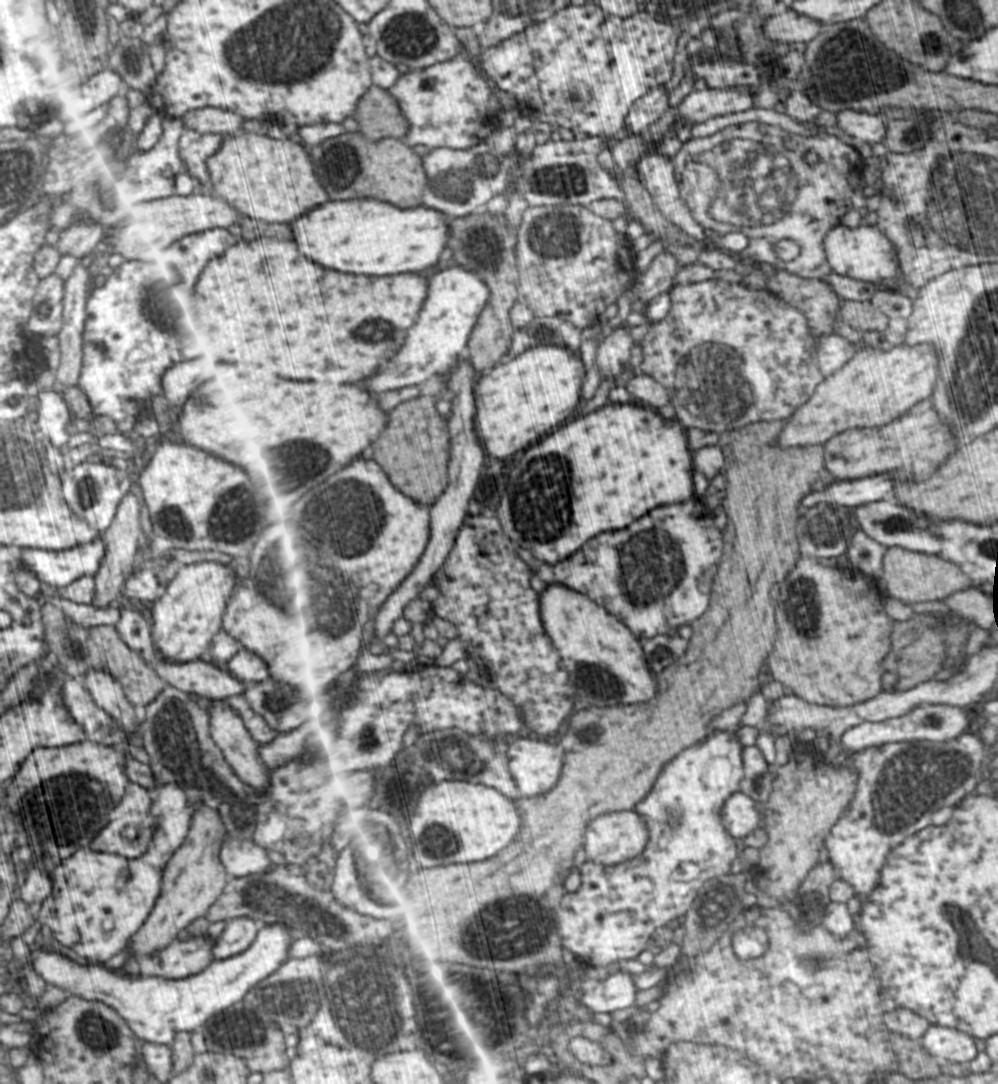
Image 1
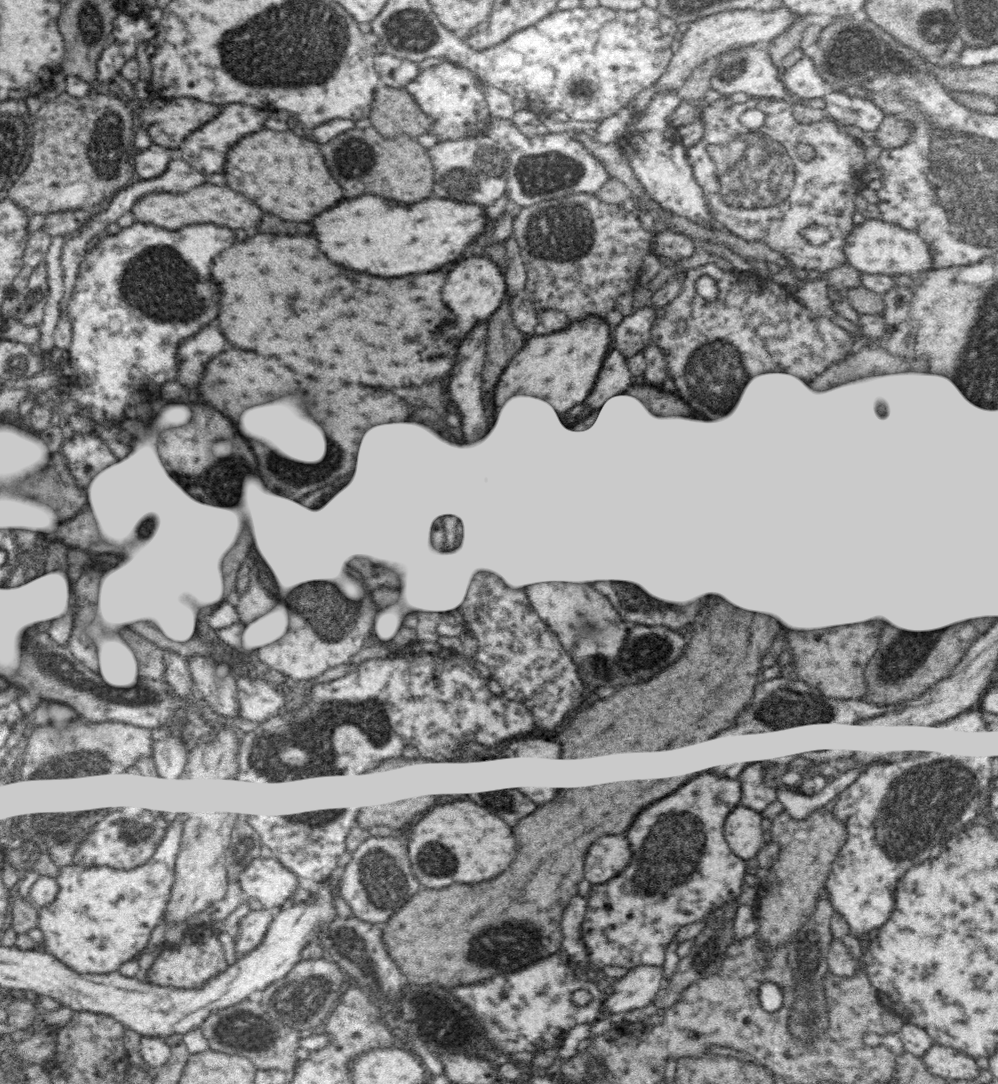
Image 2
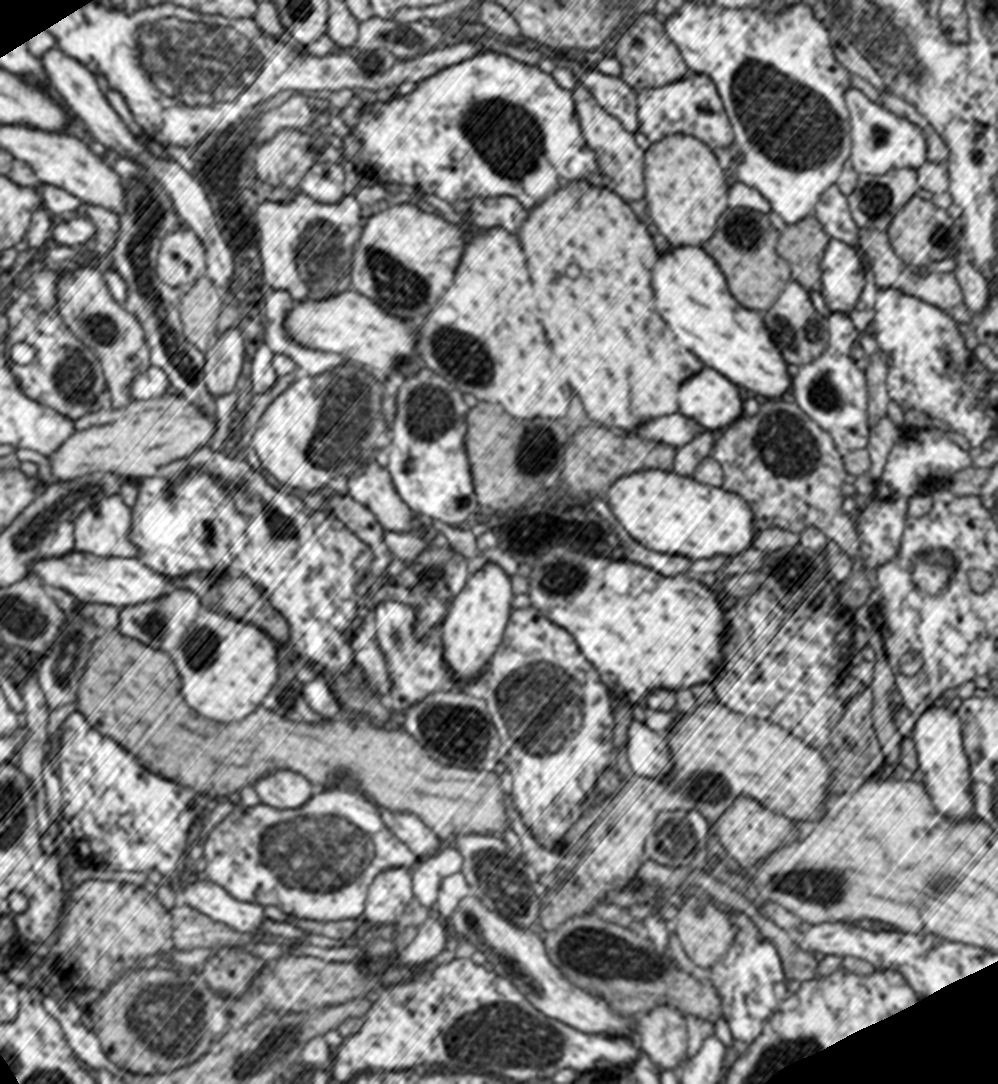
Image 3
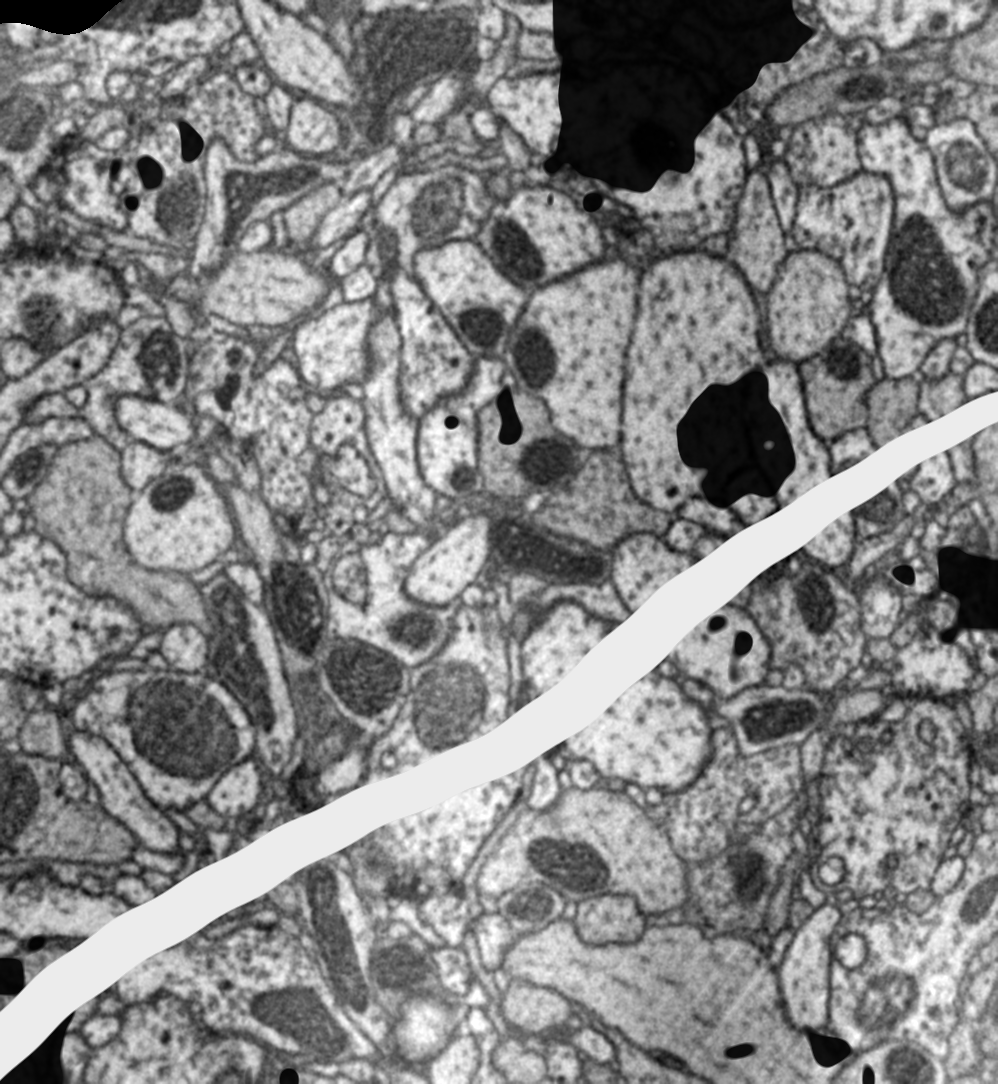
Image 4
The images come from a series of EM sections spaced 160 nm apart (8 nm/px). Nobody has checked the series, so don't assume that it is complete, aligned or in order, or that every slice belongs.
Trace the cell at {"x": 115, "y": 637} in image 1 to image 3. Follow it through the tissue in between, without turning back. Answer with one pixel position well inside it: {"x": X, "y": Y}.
{"x": 200, "y": 312}

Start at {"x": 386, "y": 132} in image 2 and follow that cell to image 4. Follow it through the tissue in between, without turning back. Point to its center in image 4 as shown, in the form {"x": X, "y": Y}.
{"x": 892, "y": 405}

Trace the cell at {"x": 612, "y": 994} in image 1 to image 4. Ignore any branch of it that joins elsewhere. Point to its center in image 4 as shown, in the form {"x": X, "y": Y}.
{"x": 120, "y": 796}

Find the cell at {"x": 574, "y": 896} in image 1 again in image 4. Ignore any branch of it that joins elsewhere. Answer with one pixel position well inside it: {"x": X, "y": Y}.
{"x": 178, "y": 732}

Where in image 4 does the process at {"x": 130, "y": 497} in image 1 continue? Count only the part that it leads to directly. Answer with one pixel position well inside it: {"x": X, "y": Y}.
{"x": 312, "y": 129}

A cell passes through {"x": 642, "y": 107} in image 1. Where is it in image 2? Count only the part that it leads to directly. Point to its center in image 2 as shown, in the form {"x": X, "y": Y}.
{"x": 715, "y": 35}

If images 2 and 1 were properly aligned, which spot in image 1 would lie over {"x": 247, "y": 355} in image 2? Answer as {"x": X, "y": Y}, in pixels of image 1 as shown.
{"x": 244, "y": 366}

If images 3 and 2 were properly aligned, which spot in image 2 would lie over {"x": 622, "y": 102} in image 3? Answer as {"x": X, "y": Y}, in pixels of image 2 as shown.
{"x": 189, "y": 181}

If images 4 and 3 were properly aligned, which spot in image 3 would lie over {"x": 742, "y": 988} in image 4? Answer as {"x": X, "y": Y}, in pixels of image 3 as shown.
{"x": 899, "y": 835}

